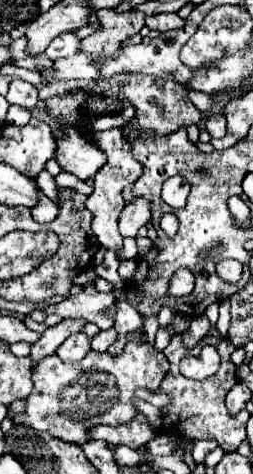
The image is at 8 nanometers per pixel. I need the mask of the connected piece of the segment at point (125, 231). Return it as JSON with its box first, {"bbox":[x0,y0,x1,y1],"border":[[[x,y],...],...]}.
{"bbox":[117,198,151,238],"border":[[[139,198],[133,204],[127,204],[117,220],[119,234],[123,238],[135,238],[139,228],[145,226],[149,218],[151,218],[151,202],[147,202],[145,198]]]}

